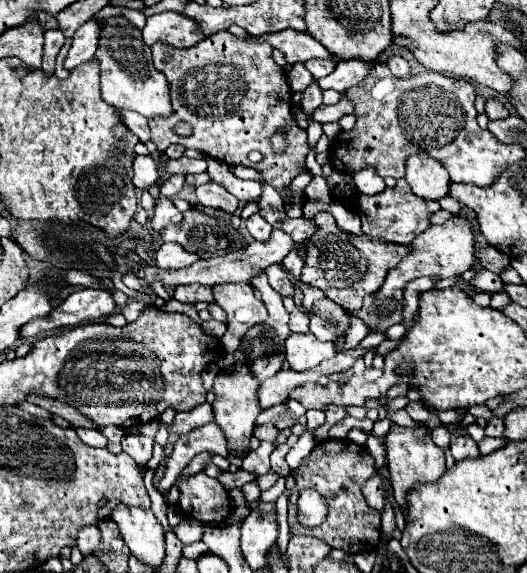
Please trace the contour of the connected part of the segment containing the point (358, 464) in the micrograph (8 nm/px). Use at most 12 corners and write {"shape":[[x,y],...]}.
{"shape":[[328,438],[294,470],[330,514],[304,534],[348,554],[374,550],[380,514],[362,496],[366,448]]}

